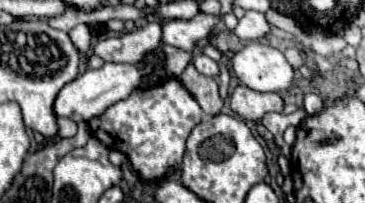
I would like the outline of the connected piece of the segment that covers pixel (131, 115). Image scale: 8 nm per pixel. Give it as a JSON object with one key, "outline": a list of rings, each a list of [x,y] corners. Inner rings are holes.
{"outline":[[[170,77],[148,89],[134,89],[128,99],[110,105],[100,117],[90,119],[88,127],[90,133],[106,147],[122,151],[132,161],[132,167],[140,179],[154,181],[162,179],[168,169],[182,163],[186,139],[194,125],[198,125],[202,119],[204,115],[198,101],[176,77]]]}

